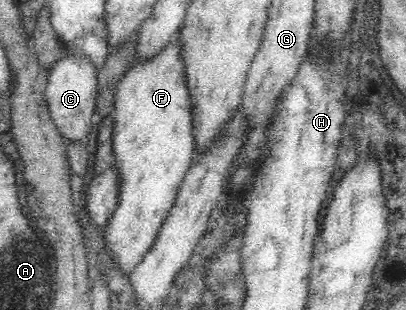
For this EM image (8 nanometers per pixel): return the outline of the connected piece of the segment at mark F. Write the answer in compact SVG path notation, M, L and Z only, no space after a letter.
M179 30L178 34L174 38L170 39L163 47L160 52L152 55L152 58L148 60L138 60L134 64L130 64L130 68L126 72L122 73L118 84L116 84L115 91L115 108L114 108L114 135L112 136L112 141L114 141L114 165L120 169L119 182L121 184L121 192L118 208L112 218L110 218L108 225L106 225L106 243L110 245L110 255L116 263L120 263L120 267L128 269L128 271L133 270L133 268L140 262L143 254L152 246L155 236L158 234L161 224L164 219L168 216L172 205L175 204L176 196L179 192L182 181L186 176L187 170L191 165L191 160L195 156L196 141L194 141L195 136L195 120L193 120L193 110L194 103L192 103L192 94L189 90L189 83L187 78L187 60L183 53L185 52L184 43L182 43L182 37L180 37Z

